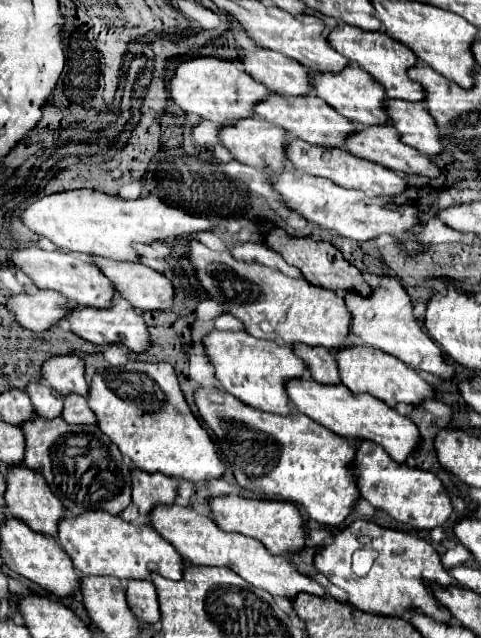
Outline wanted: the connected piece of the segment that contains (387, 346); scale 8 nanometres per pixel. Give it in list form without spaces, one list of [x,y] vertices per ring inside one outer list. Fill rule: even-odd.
[[[380,277],[380,281],[386,285],[386,291],[382,287],[376,287],[372,291],[372,299],[360,299],[360,295],[344,295],[348,311],[352,313],[352,339],[356,339],[358,345],[394,355],[408,367],[416,367],[442,379],[454,379],[456,371],[452,363],[442,355],[438,343],[430,339],[414,319],[410,297],[402,289],[400,281],[394,277]]]

